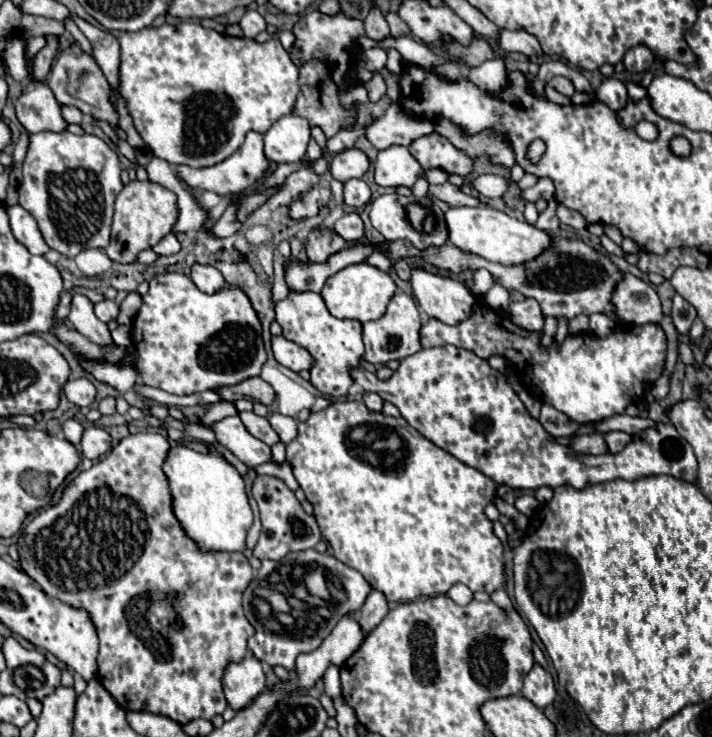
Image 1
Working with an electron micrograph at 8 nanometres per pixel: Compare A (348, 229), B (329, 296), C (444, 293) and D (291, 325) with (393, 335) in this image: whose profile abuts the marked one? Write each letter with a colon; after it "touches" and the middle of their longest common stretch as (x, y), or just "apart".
A: apart
B: touches (385, 310)
C: touches (417, 305)
D: touches (362, 341)

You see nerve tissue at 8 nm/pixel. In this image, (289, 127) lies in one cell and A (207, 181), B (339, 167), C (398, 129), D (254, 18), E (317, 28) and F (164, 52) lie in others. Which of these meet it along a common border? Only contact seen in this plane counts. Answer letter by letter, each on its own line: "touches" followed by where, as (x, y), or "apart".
A: touches (263, 149)
B: apart
C: apart
D: apart
E: touches (303, 117)
F: touches (277, 119)

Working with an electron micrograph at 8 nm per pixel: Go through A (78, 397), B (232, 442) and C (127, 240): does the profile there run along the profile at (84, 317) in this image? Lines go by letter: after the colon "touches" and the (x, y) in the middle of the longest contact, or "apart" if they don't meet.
A: apart
B: apart
C: apart

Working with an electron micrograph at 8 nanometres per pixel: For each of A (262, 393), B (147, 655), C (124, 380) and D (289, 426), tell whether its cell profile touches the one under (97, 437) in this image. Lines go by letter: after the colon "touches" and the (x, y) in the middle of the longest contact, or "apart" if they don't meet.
A: apart
B: touches (104, 454)
C: apart
D: apart

